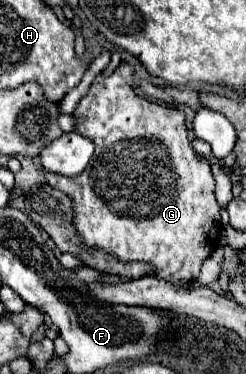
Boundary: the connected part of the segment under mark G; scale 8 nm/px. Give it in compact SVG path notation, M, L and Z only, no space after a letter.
M122 62L110 76L102 76L98 74L88 90L88 94L80 100L76 112L74 112L74 118L76 118L76 132L90 138L94 144L96 144L96 152L88 164L88 168L74 176L74 178L68 178L68 176L62 176L62 174L50 174L46 172L46 180L52 188L56 190L62 190L64 194L70 196L72 200L72 206L74 206L74 226L76 226L76 232L78 236L82 238L82 242L88 246L88 248L98 248L98 250L104 250L108 252L110 256L118 258L120 262L146 262L152 266L152 276L156 278L162 278L162 280L168 280L176 286L182 286L182 284L188 284L188 282L194 282L200 274L200 266L202 262L220 246L220 232L222 232L222 222L220 222L220 204L216 202L216 196L214 196L214 178L212 178L212 172L210 172L210 164L206 158L198 156L190 142L188 142L188 128L186 128L186 114L176 108L176 106L164 106L164 104L158 104L158 102L152 102L140 94L136 94L136 80L134 80L134 68L128 64L128 62Z

